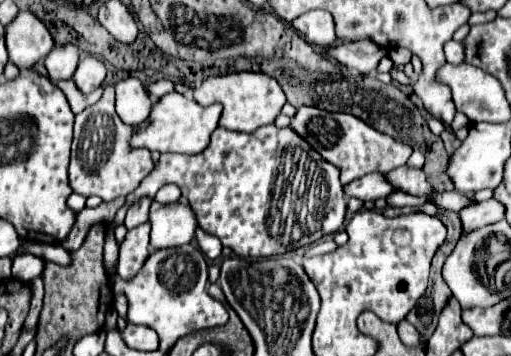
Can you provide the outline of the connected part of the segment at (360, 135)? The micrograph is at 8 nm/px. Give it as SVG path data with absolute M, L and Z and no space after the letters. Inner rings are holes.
M303 106L297 110L293 124L295 132L299 132L327 162L335 164L341 170L341 184L347 186L349 182L365 176L367 172L391 172L407 162L413 148L401 140L385 136L375 128L367 126L363 120L351 114L331 114L319 110L315 106Z

